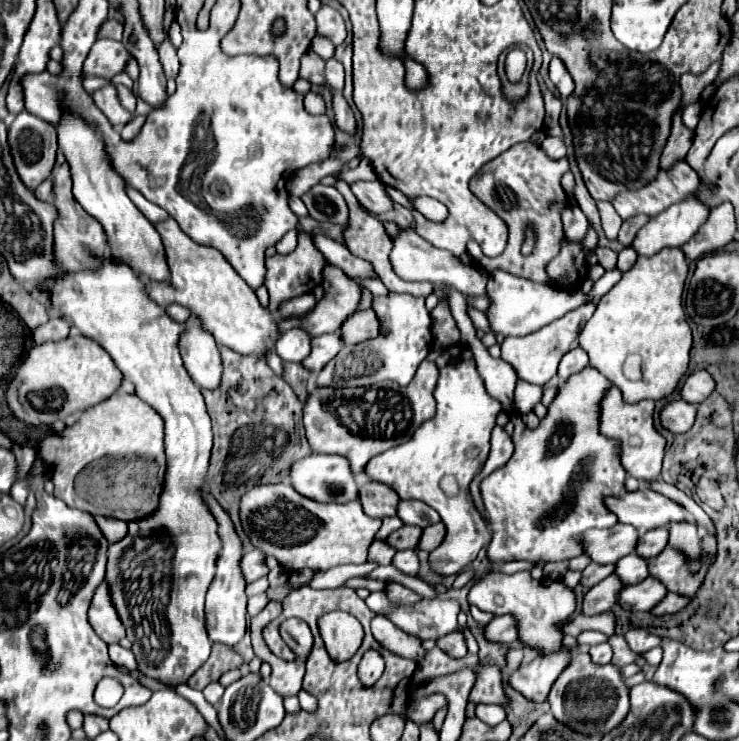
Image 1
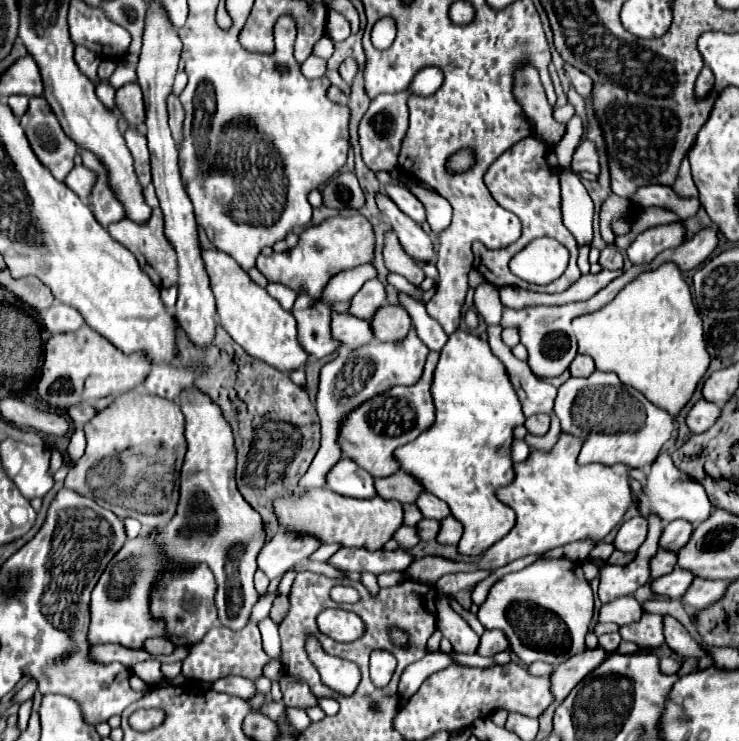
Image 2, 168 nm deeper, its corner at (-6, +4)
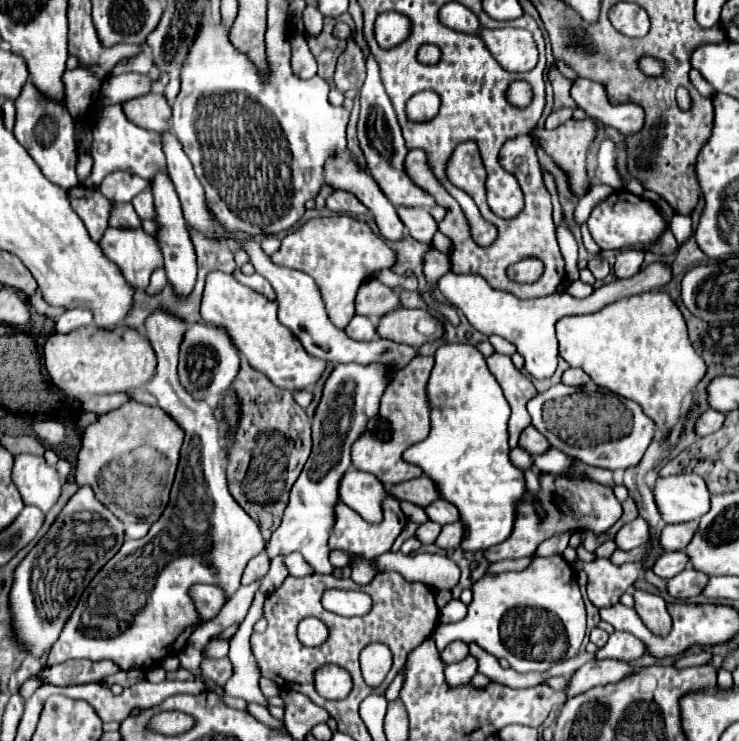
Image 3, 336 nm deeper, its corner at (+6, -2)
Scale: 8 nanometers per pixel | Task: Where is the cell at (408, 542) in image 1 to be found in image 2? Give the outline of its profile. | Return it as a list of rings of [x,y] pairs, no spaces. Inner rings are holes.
[[[422,519],[418,523],[418,535],[422,541],[436,539],[438,531],[440,531],[440,521],[436,521],[436,519]]]

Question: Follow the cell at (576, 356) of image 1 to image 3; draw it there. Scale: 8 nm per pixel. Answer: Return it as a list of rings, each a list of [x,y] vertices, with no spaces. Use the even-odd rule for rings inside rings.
[[[566,369],[564,375],[562,375],[562,383],[564,385],[574,385],[574,387],[580,387],[580,385],[586,385],[590,381],[590,377],[582,371],[582,369]]]

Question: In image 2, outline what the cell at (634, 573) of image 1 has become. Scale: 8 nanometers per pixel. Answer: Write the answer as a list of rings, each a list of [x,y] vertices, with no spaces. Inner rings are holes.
[[[658,551],[652,561],[650,561],[650,567],[652,567],[652,579],[658,579],[670,571],[674,571],[676,567],[676,553],[672,551]]]

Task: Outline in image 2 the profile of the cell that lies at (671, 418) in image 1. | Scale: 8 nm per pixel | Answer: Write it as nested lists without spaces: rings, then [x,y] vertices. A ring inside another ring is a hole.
[[[700,399],[692,407],[686,423],[688,423],[692,433],[704,433],[704,431],[708,431],[712,427],[712,423],[716,423],[716,419],[720,417],[720,411],[722,411],[722,407],[718,407],[716,403]]]

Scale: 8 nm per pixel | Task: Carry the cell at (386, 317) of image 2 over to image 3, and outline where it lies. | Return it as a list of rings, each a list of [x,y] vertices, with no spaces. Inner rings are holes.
[[[394,309],[380,319],[376,333],[394,343],[420,347],[426,341],[440,339],[444,329],[440,321],[422,309]]]

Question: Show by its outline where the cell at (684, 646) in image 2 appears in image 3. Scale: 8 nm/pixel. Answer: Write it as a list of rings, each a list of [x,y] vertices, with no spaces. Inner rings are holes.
[[[636,591],[634,599],[636,599],[634,609],[644,621],[644,625],[648,625],[648,629],[658,637],[668,635],[672,629],[672,619],[670,619],[664,599],[646,591]]]

